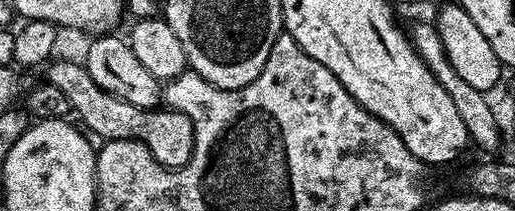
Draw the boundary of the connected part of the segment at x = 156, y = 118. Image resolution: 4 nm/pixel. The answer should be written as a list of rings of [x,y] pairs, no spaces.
[[[54,58],[45,65],[45,72],[45,83],[56,86],[64,94],[64,98],[68,98],[73,115],[75,117],[78,115],[82,119],[81,127],[91,137],[99,136],[99,141],[102,142],[138,140],[144,146],[148,146],[152,158],[156,158],[156,162],[160,162],[165,168],[183,168],[192,158],[194,127],[188,114],[165,106],[157,108],[132,106],[132,102],[124,102],[108,94],[108,90],[96,86],[88,70],[81,64]]]

